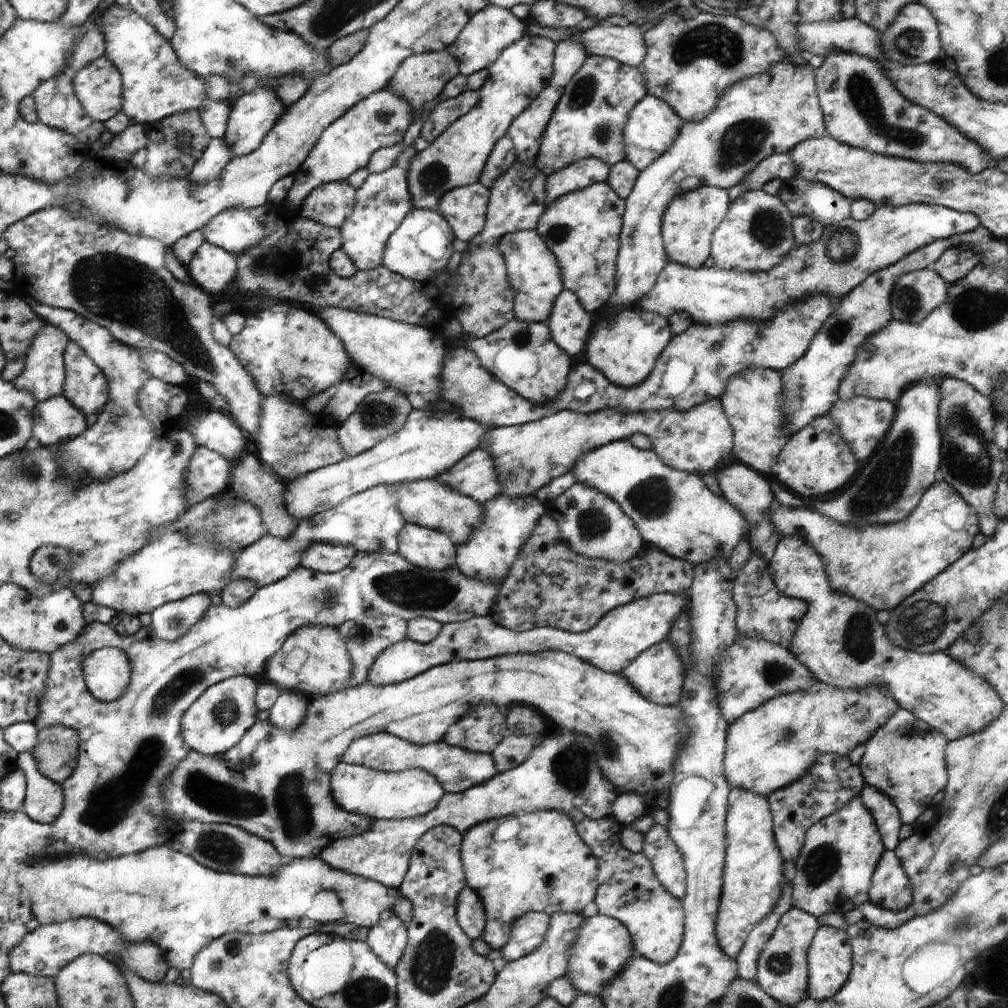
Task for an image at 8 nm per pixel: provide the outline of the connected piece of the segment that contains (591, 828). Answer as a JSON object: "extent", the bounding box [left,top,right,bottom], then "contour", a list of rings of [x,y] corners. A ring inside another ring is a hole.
{"extent":[576,815,685,964],"contour":[[[614,815],[600,820],[584,817],[576,827],[599,860],[601,886],[595,900],[598,912],[626,926],[636,954],[656,964],[668,964],[674,960],[685,934],[685,909],[681,900],[658,880],[653,864],[644,853],[633,853],[624,848],[620,836],[623,826]]]}

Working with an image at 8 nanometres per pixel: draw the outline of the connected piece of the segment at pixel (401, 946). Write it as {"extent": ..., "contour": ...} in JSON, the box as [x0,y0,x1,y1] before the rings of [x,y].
{"extent":[365,915,408,970],"contour":[[[386,915],[381,923],[369,928],[369,936],[365,941],[382,961],[396,970],[408,944],[407,926],[400,918]]]}

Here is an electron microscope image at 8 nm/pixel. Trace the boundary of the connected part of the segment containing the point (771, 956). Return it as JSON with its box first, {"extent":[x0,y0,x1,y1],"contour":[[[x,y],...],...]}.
{"extent":[756,907,821,1006],"contour":[[[792,907],[781,916],[779,926],[762,950],[758,960],[756,983],[780,1004],[796,1006],[798,1002],[809,997],[808,952],[819,928],[821,925],[817,917]]]}

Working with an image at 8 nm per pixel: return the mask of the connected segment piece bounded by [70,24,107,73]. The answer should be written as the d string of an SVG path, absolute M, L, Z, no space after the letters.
M96 24L95 28L88 30L85 37L77 46L70 71L72 73L80 72L80 70L88 68L90 64L94 64L96 60L100 60L102 56L106 56L106 54L106 33L102 32L102 30L98 28L98 24Z

